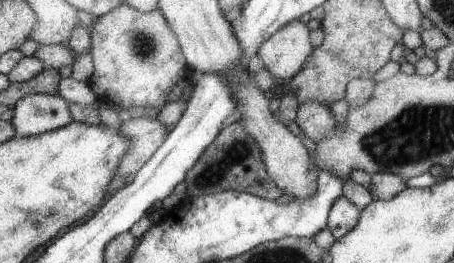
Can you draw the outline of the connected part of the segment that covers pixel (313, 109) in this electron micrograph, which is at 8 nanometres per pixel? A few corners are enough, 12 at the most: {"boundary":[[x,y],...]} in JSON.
{"boundary":[[316,101],[299,105],[298,130],[322,141],[337,126],[330,107]]}

